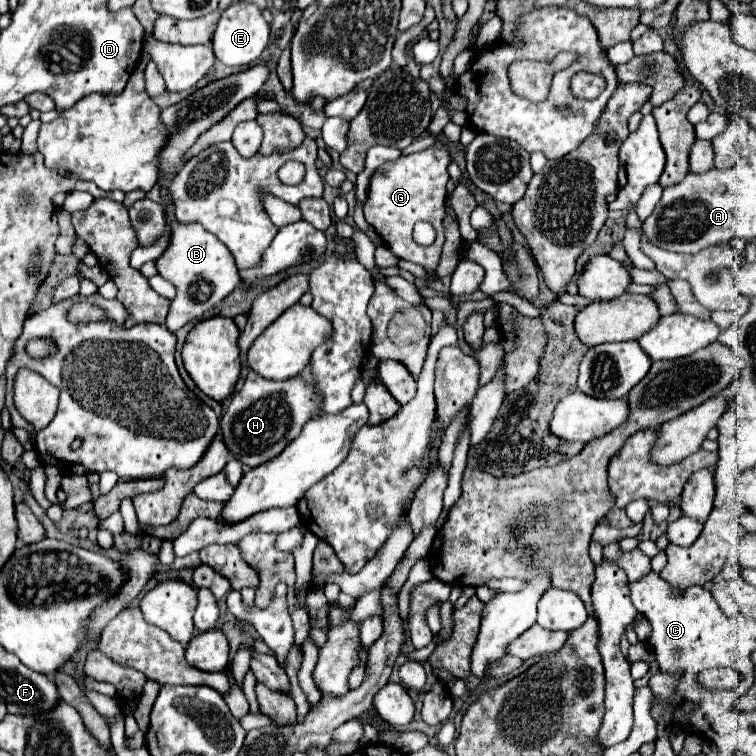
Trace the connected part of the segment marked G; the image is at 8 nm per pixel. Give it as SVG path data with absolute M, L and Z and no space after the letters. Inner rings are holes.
M435 144L423 152L401 156L395 162L387 162L373 176L367 204L363 208L365 220L377 230L377 234L383 238L387 248L397 258L415 262L423 266L427 272L433 272L437 268L441 246L445 240L441 220L445 212L445 184L449 180L447 174L449 162L451 162L451 154L441 144ZM419 220L431 222L431 226L437 230L437 238L431 246L421 246L413 240L413 226Z

